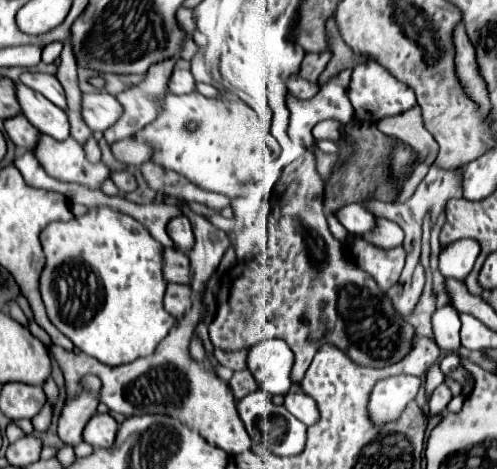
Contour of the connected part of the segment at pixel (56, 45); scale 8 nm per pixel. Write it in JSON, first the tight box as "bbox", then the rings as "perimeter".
{"bbox":[43,42,63,62],"perimeter":[[[51,42],[51,44],[47,44],[45,46],[45,50],[43,50],[43,62],[55,62],[57,58],[59,58],[59,54],[61,54],[61,50],[63,50],[63,44],[61,42]]]}

